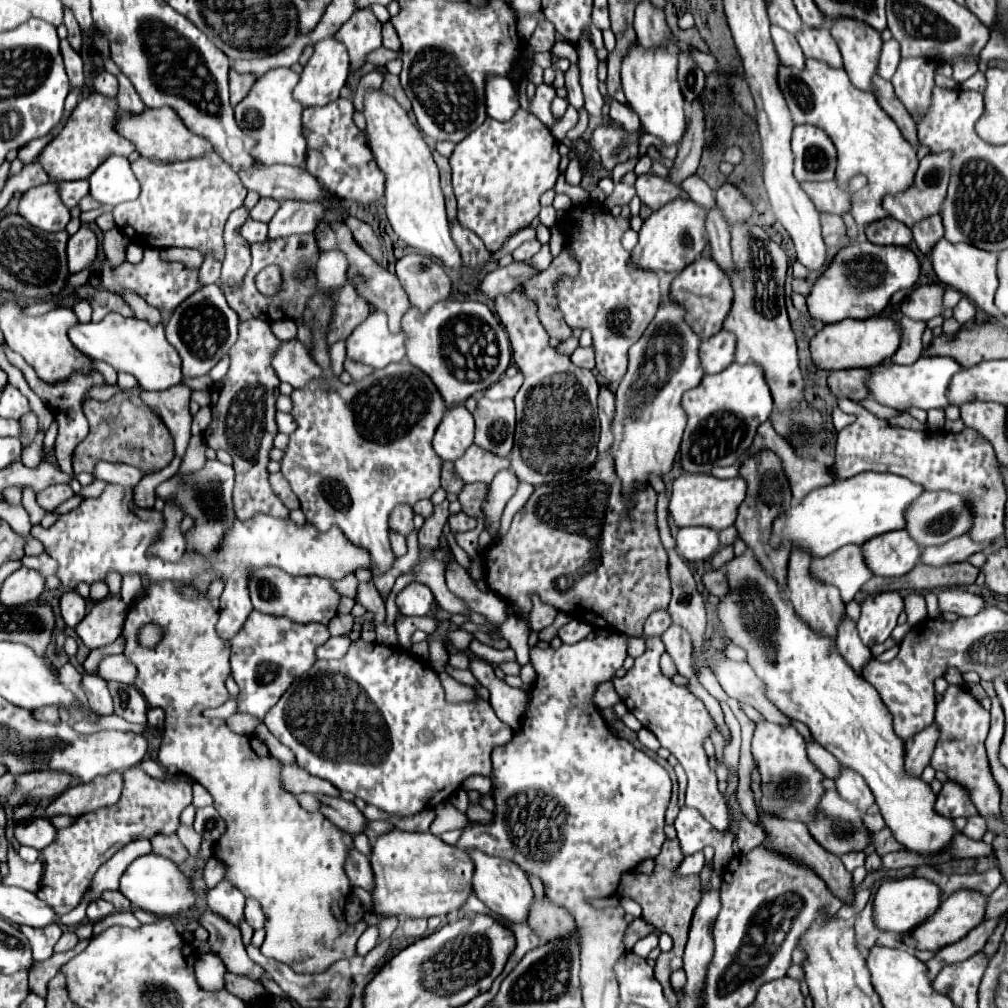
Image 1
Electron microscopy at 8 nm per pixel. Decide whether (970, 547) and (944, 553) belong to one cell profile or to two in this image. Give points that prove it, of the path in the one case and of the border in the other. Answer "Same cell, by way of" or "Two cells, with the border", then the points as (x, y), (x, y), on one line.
Same cell, by way of (957, 547)

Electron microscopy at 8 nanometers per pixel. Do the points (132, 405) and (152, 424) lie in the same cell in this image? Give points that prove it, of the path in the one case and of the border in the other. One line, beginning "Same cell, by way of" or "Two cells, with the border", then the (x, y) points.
Same cell, by way of (143, 415)

